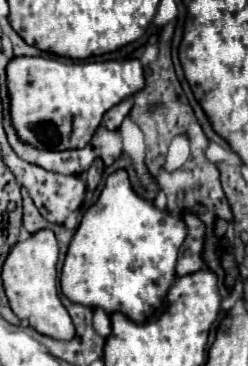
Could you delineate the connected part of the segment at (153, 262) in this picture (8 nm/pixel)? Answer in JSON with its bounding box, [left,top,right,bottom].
[59,170,186,322]

